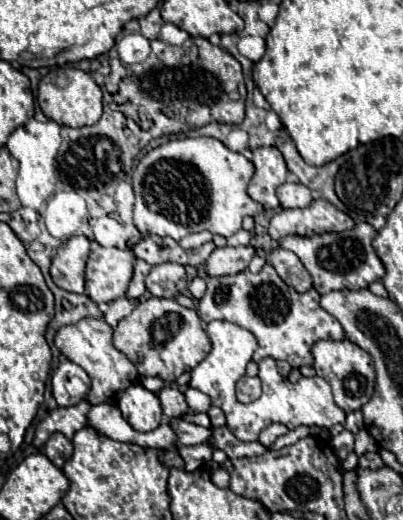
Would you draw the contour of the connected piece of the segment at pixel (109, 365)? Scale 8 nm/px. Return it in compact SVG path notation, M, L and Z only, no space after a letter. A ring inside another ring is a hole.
M89 317L89 319L81 319L79 323L61 327L55 337L57 349L63 355L67 355L73 363L83 367L87 371L87 375L91 377L91 391L87 395L87 401L91 405L99 405L99 403L117 405L117 399L121 397L121 393L127 387L131 387L133 383L139 383L139 373L133 367L133 363L121 351L117 351L113 347L111 333L113 333L113 329L109 327L109 323L105 323L103 319Z

